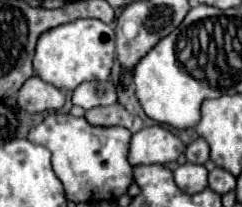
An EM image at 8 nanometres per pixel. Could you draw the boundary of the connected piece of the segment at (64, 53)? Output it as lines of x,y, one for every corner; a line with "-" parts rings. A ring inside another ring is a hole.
75,19
45,31
35,49
35,73
61,91
73,91
85,81
107,81
115,61
115,33
99,19

